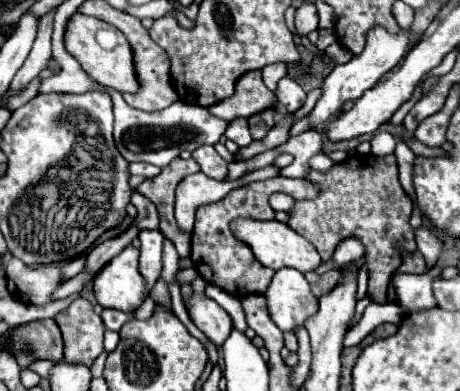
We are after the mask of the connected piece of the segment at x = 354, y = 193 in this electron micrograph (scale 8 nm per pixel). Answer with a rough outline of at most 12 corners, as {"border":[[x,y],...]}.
{"border":[[355,155],[304,177],[321,185],[287,225],[331,259],[367,249],[385,303],[401,251],[417,249],[393,155]]}

